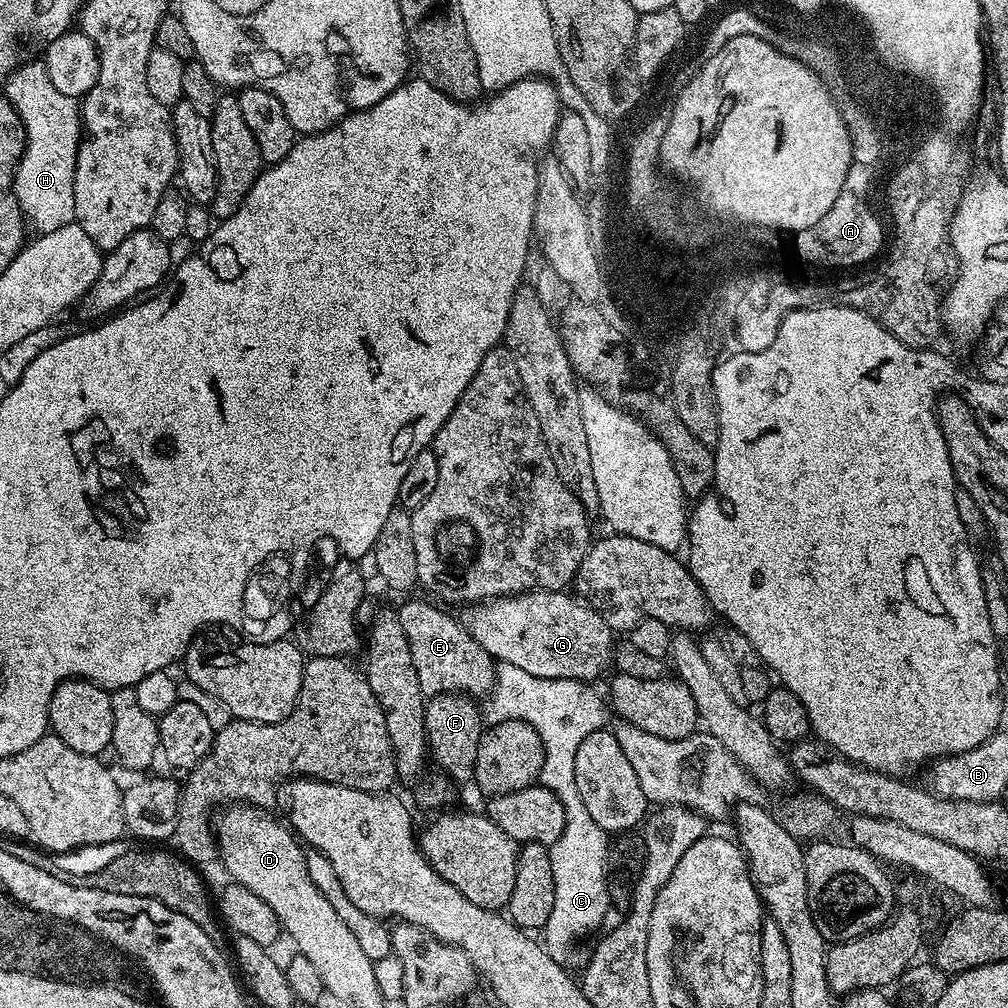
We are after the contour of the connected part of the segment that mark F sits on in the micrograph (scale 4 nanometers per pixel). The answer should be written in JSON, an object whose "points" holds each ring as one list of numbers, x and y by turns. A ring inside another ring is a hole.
{"points":[[455,692,431,697,424,705,424,721,428,735,428,751,436,759,435,767,453,782,472,780,474,758,478,758,478,742,482,735,482,708,475,699]]}

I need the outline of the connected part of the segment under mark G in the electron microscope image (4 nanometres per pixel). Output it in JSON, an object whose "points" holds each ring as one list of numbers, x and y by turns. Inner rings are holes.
{"points":[[529,590,517,592,514,596,497,596,494,600,486,600,471,605,467,609,466,627,474,642,482,646,492,656,492,659,510,666,519,666,534,678,554,678,555,680,583,680,596,682,596,679,609,670,613,663,614,631,604,616,589,606,583,599,568,596,563,592,542,592]]}

